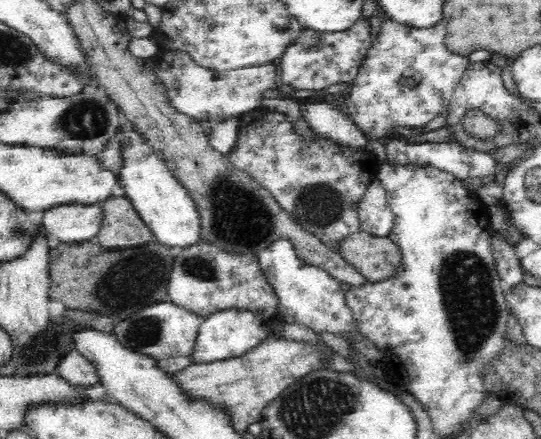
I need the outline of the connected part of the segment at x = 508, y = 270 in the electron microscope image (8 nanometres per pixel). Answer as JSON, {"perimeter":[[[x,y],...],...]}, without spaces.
{"perimeter":[[[494,235],[491,238],[495,268],[500,275],[506,298],[509,290],[525,283],[525,272],[522,270],[516,247]]]}

